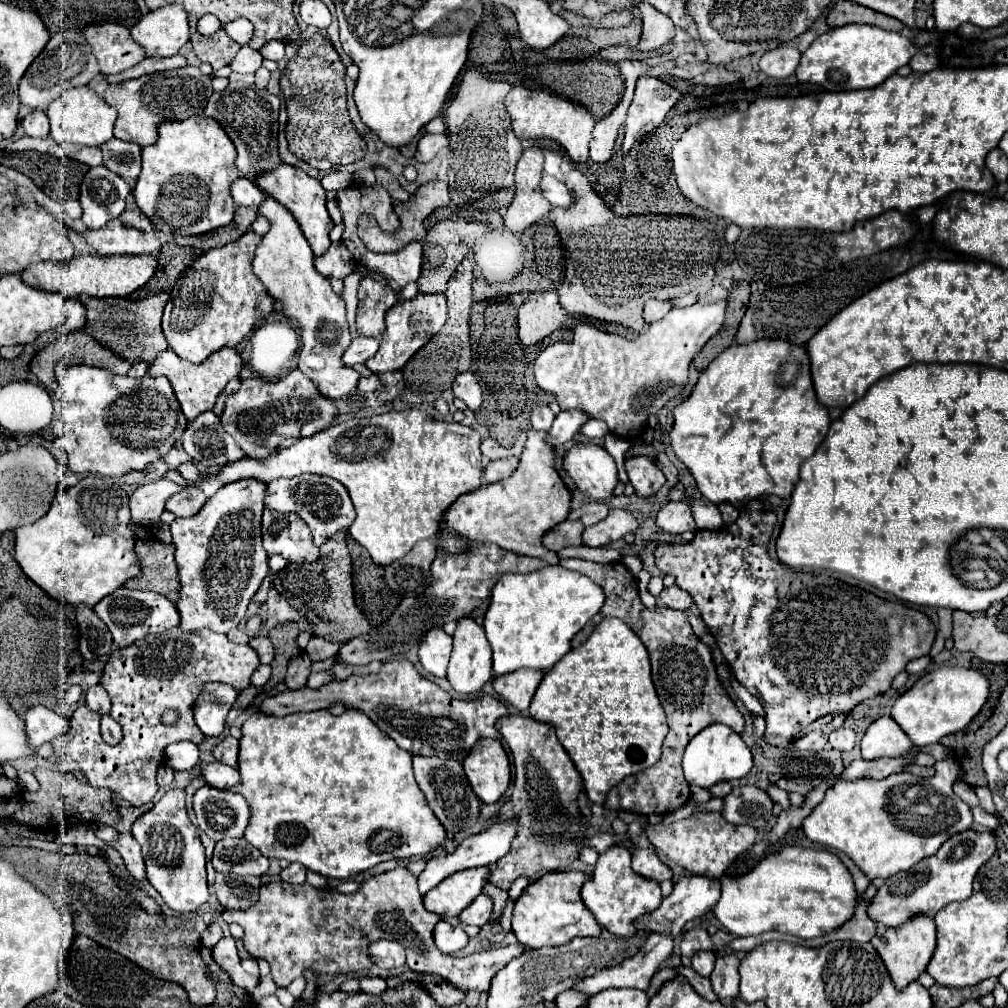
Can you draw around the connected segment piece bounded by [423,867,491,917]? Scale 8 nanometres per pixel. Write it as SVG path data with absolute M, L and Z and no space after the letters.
M473 867L459 871L447 879L443 879L427 897L423 899L427 911L437 915L457 917L489 883L491 869L489 867Z

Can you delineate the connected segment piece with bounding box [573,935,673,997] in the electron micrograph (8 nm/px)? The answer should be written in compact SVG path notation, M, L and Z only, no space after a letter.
M651 935L635 957L623 961L617 967L603 969L601 973L577 981L573 989L587 997L597 995L599 991L605 991L609 987L635 987L647 991L653 975L659 971L659 965L671 955L671 949L673 949L671 937Z

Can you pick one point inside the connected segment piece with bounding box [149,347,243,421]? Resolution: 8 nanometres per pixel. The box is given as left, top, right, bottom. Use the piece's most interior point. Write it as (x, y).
(196, 386)

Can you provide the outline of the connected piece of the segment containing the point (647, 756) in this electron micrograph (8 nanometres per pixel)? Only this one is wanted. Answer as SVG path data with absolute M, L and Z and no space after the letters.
M605 619L593 631L593 635L577 649L571 649L563 661L549 669L537 687L537 693L531 701L529 713L537 721L547 721L557 729L557 737L571 761L575 763L587 797L591 803L605 805L609 791L621 783L625 777L635 775L661 757L661 745L669 731L665 711L657 697L651 679L651 665L645 645L639 637L619 619Z

